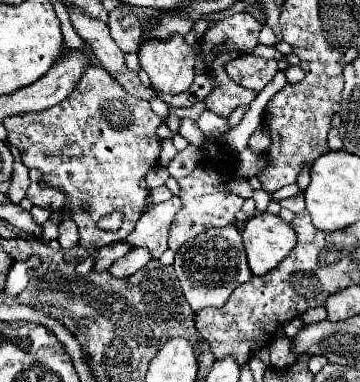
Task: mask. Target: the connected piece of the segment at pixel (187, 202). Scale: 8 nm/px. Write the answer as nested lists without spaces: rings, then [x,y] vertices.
[[[198,167],[192,175],[178,181],[180,183],[182,209],[176,213],[176,217],[172,221],[172,227],[170,227],[170,239],[168,239],[170,249],[176,251],[188,239],[192,239],[194,235],[198,235],[198,233],[202,233],[210,227],[222,227],[222,225],[234,223],[236,213],[244,205],[244,199],[234,195],[234,193],[226,193],[226,179],[228,179],[228,175],[220,175],[218,171]]]

